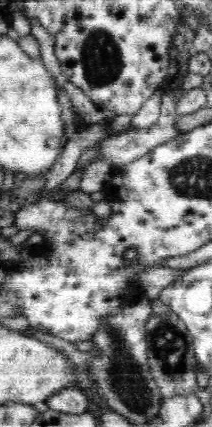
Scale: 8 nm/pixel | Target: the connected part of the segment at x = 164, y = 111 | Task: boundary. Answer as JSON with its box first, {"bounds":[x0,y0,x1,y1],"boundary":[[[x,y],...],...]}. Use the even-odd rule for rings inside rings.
{"bounds":[93,89,182,170],"boundary":[[[182,89],[171,90],[161,96],[161,113],[156,124],[145,129],[122,131],[104,139],[93,162],[104,157],[110,165],[114,165],[115,170],[142,158],[155,146],[181,136],[182,132],[178,130],[176,123],[178,116],[176,94],[182,92]]]}

